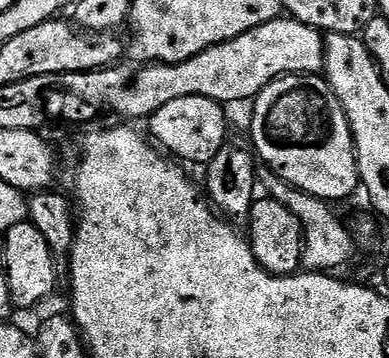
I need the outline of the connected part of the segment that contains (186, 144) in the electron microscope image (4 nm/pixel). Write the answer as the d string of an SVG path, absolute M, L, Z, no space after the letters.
M200 95L177 97L177 101L169 101L165 105L161 105L161 109L157 109L157 113L149 116L152 135L150 138L164 152L170 153L176 160L182 161L184 164L209 164L228 142L227 115L223 111L226 111L224 104L209 97Z

